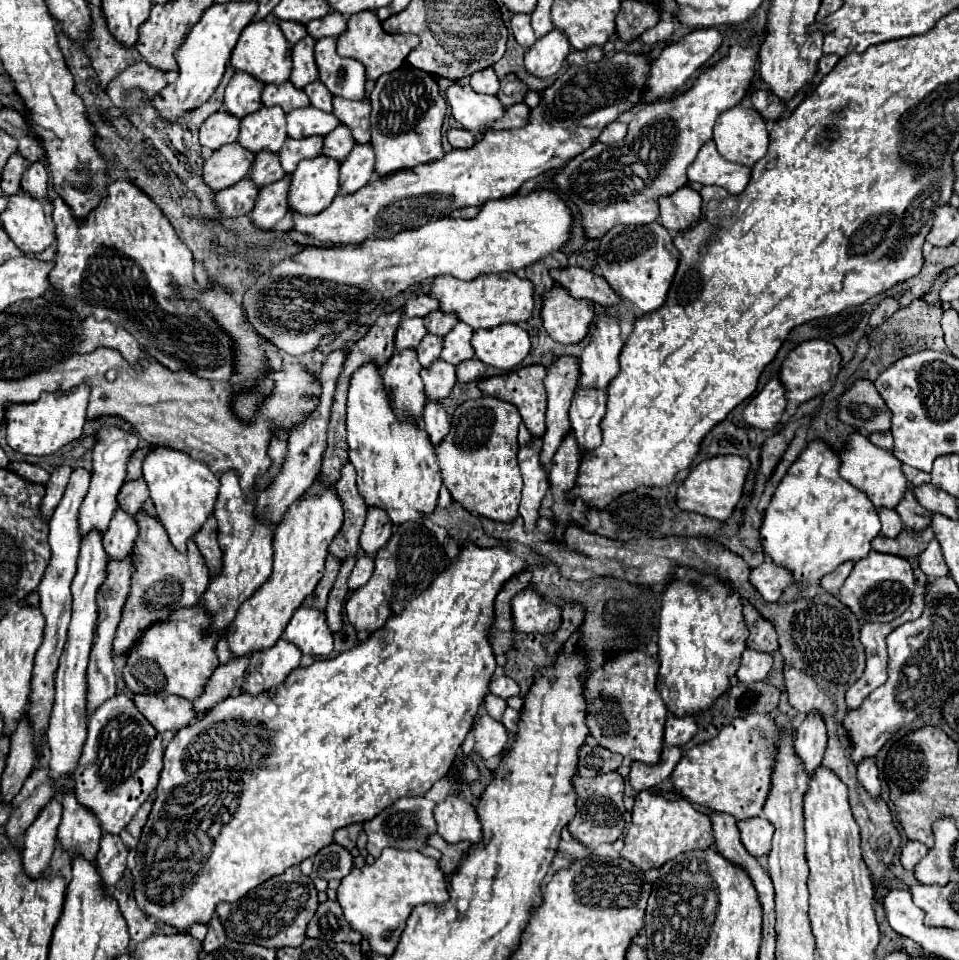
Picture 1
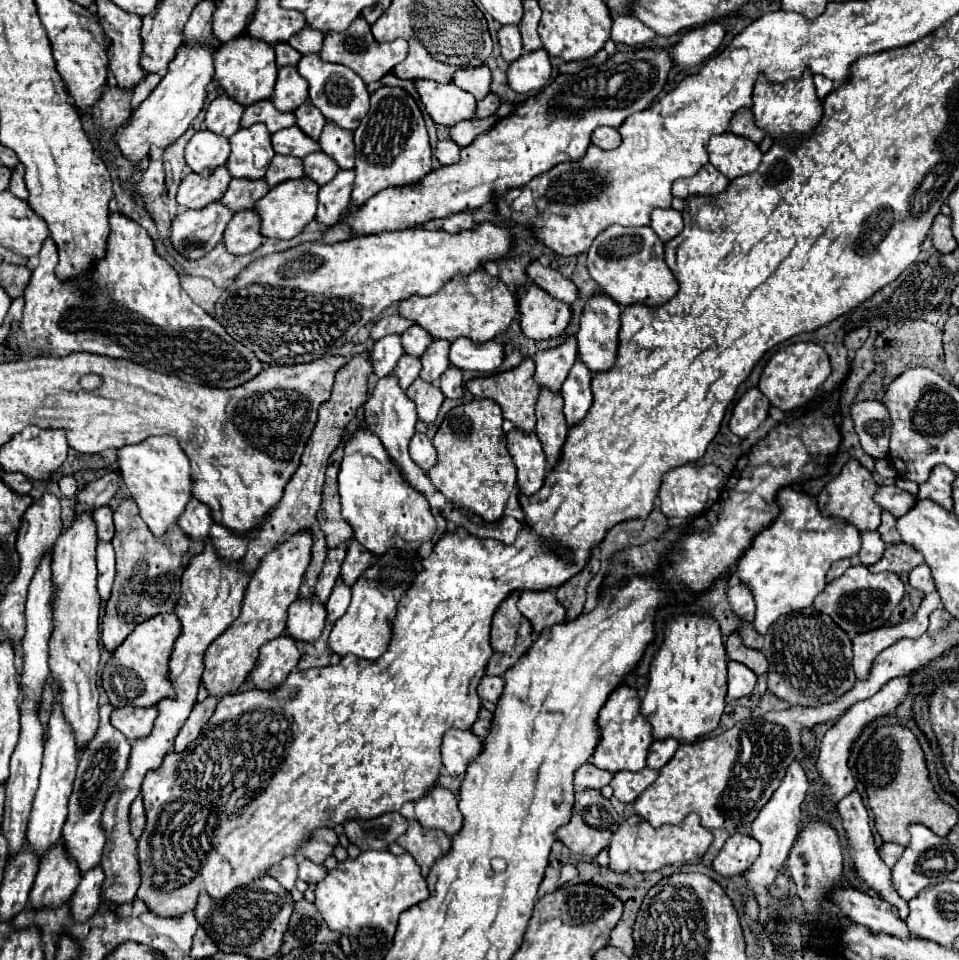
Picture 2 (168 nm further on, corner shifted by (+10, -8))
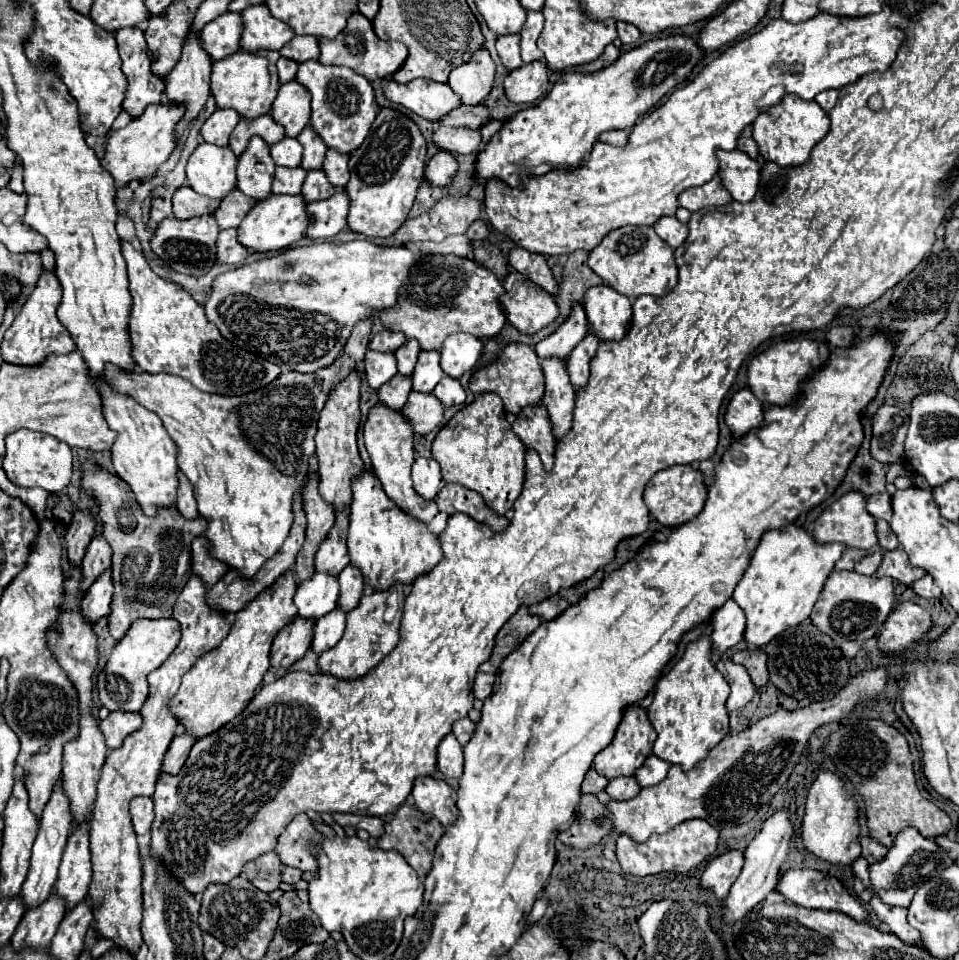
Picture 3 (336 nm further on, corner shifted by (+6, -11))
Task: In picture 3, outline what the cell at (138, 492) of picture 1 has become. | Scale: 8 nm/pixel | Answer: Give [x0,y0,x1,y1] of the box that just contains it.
[82,535,110,593]

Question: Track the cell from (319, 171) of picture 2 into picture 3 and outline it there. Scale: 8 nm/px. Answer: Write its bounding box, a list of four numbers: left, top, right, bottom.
[302,171,336,203]

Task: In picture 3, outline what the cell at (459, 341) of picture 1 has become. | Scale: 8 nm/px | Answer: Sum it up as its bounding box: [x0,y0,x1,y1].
[412,351,444,393]

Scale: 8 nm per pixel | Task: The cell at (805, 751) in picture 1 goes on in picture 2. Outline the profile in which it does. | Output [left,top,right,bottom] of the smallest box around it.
[746,760,808,888]

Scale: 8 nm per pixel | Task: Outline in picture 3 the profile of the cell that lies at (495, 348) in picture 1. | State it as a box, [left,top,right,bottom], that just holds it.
[440,333,482,379]

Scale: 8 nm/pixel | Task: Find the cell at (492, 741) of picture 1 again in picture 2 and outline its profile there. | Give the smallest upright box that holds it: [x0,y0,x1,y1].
[442,730,482,778]

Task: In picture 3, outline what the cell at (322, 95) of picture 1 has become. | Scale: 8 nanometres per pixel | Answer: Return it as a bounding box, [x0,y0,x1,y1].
[298,127,326,171]

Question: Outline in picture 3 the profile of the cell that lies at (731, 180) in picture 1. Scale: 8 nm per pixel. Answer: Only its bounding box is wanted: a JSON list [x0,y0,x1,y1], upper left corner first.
[678,175,732,213]

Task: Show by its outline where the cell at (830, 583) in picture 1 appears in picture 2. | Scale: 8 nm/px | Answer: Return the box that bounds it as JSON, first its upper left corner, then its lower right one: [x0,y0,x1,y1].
[826,560,852,584]

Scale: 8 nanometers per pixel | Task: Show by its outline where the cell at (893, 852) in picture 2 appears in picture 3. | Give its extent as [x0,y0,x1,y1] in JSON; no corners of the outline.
[860,837,888,863]

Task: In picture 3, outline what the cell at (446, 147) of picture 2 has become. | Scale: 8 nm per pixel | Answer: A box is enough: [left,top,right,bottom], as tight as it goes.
[424,151,458,187]

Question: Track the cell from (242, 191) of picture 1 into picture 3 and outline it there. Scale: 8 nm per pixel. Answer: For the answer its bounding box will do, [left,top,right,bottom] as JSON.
[150,215,220,277]

